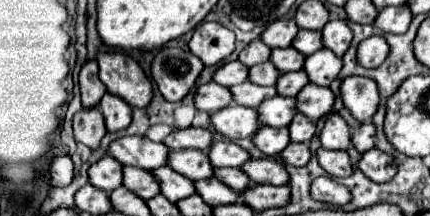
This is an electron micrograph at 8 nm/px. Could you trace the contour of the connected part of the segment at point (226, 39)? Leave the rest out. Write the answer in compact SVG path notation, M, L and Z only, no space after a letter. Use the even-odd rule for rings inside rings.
M201 23L189 41L189 49L205 65L217 65L235 49L235 33L221 23Z

